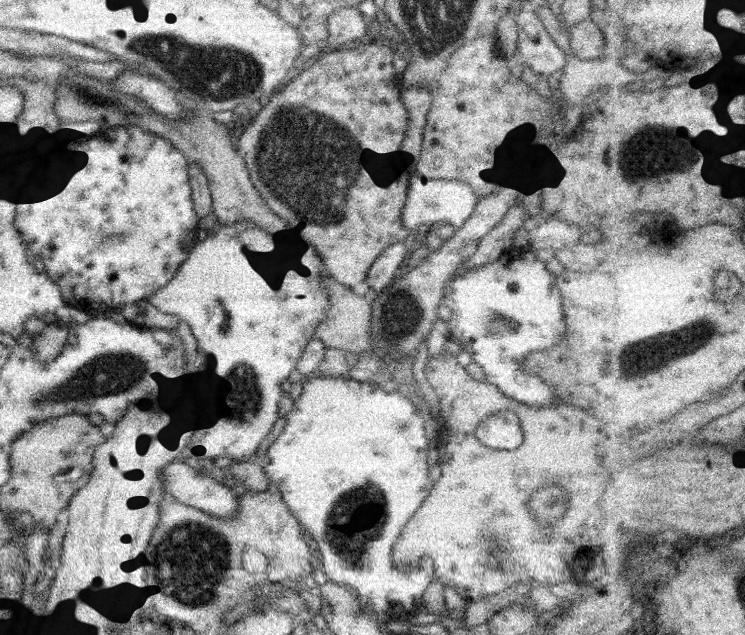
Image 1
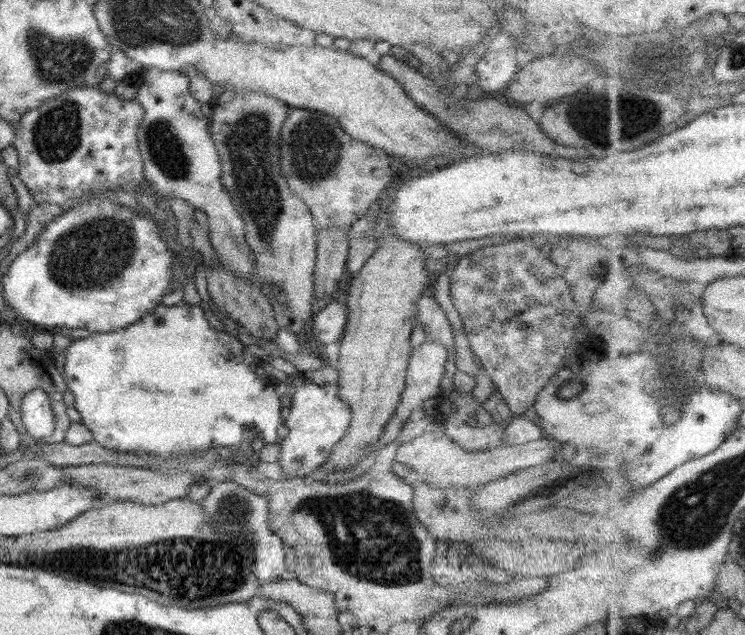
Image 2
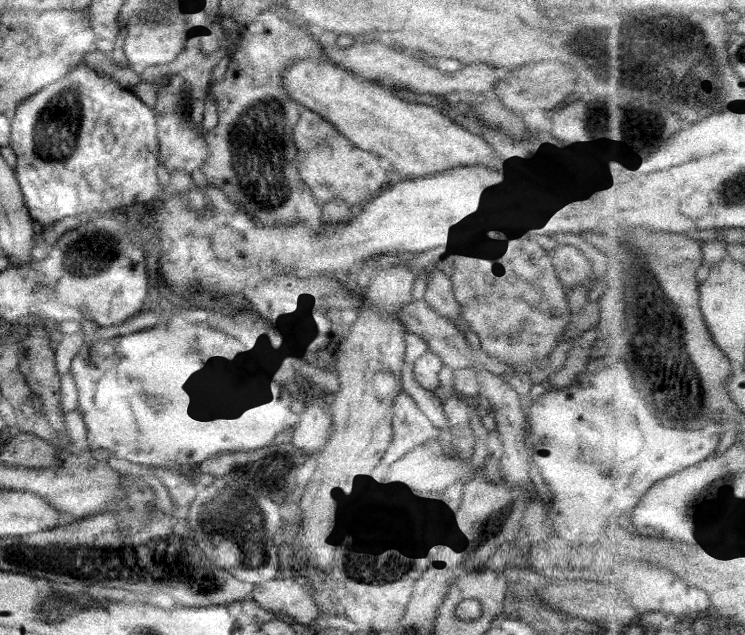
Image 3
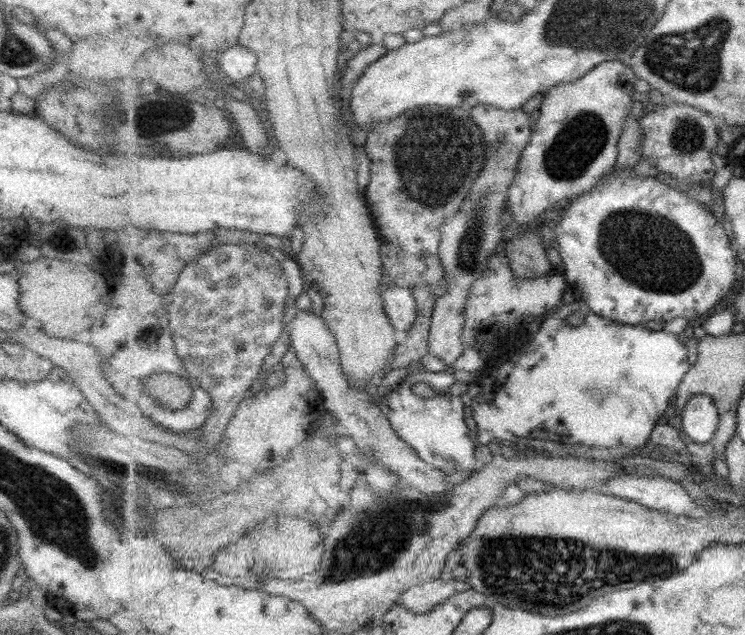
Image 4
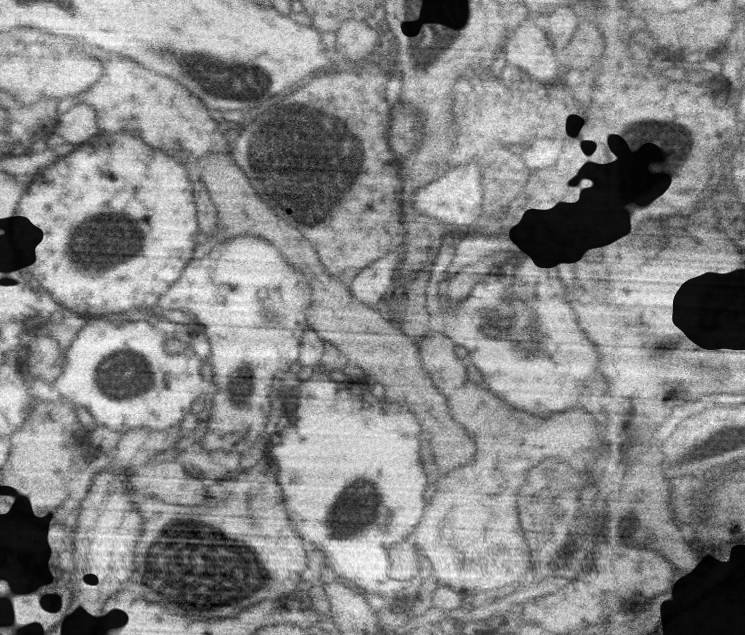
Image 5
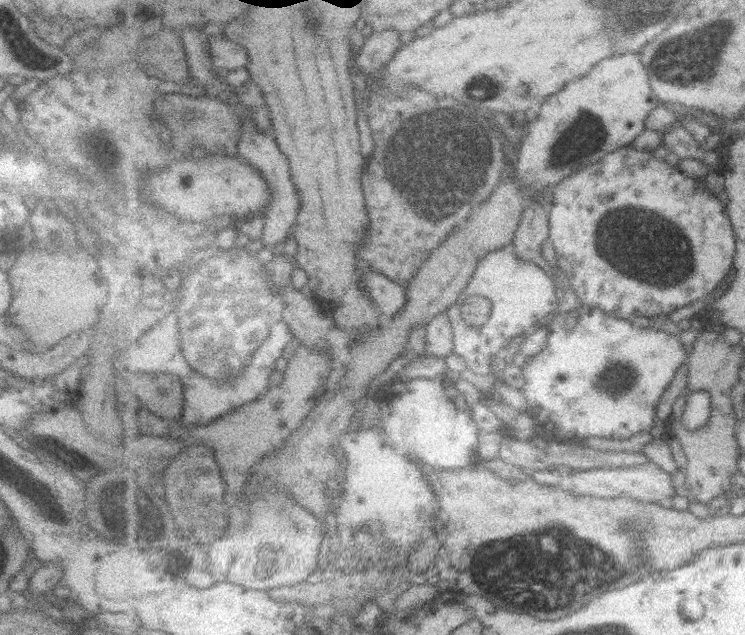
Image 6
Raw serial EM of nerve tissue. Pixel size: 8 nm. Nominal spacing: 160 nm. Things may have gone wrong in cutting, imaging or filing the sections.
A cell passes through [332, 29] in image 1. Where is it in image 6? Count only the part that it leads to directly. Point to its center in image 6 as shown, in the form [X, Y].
[380, 47]

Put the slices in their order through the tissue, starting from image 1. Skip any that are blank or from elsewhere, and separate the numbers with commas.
1, 5, 6, 4, 2, 3

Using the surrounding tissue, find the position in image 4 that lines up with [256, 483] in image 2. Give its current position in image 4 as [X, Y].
[488, 483]

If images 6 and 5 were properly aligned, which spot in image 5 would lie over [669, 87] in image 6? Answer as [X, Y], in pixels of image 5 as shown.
[75, 87]

